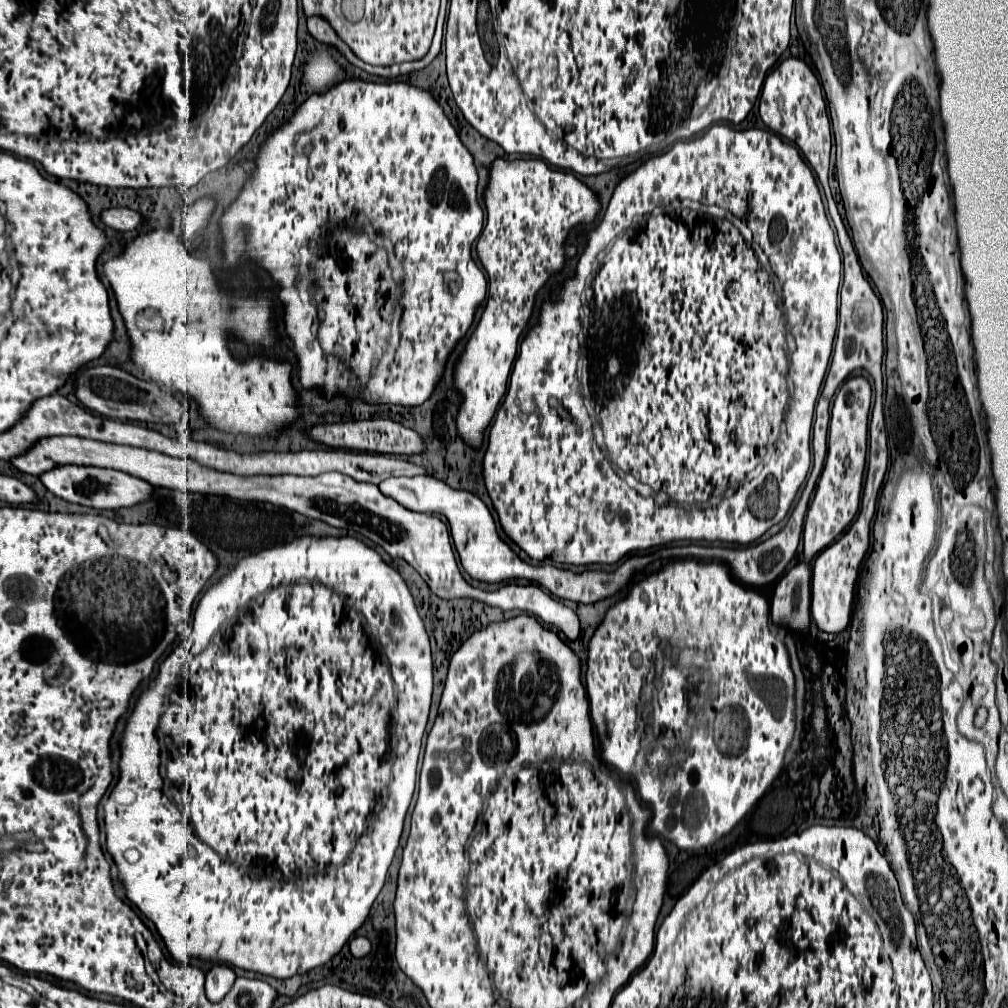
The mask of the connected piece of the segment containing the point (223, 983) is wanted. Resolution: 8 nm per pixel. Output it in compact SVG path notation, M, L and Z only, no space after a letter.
M214 965L208 975L206 975L206 995L212 1003L218 1003L222 1001L228 991L232 989L236 981L236 975L230 967L224 967L224 965Z

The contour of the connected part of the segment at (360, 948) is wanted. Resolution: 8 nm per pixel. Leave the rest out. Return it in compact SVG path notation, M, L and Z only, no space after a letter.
M352 939L350 941L350 951L354 957L366 957L370 953L372 945L368 939Z

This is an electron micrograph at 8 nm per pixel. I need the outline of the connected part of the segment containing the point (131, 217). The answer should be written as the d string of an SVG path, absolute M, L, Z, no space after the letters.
M106 209L102 213L102 223L118 231L132 231L144 223L144 217L132 209Z

